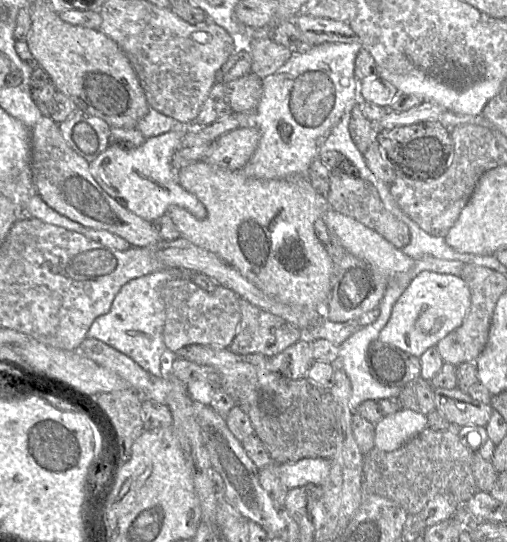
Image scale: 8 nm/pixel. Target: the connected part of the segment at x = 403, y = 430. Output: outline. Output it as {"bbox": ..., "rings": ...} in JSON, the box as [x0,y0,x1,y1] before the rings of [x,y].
{"bbox":[375,408,427,451],"rings":[[[401,408],[386,415],[376,424],[375,446],[383,451],[394,451],[427,427],[426,415]]]}

